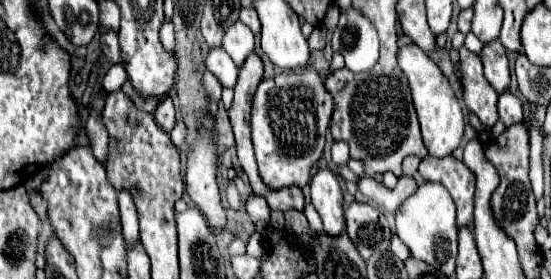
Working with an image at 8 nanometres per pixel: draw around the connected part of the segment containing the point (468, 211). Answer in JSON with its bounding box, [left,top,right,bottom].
[418,156,474,226]

